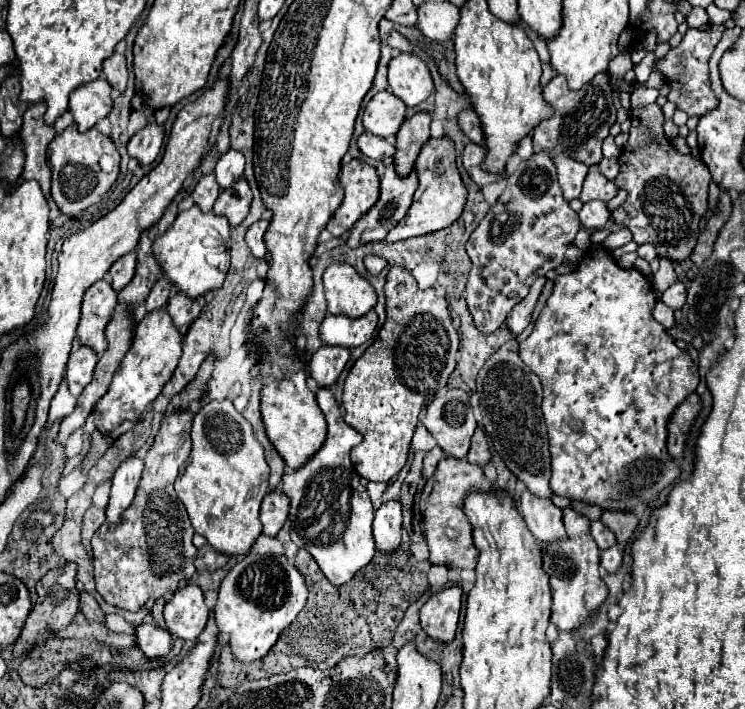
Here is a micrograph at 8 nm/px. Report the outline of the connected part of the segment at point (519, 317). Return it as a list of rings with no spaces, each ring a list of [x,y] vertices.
[[[538,278],[538,282],[534,282],[534,286],[530,288],[530,294],[518,306],[514,306],[514,310],[506,318],[506,328],[510,330],[512,336],[518,336],[530,324],[534,304],[536,304],[536,300],[540,296],[540,290],[542,290],[544,282],[546,282],[546,278]]]

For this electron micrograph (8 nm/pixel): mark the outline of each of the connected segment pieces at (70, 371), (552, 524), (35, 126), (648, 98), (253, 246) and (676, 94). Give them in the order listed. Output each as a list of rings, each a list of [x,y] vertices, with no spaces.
[[[80,346],[76,352],[70,354],[68,368],[66,368],[66,378],[68,378],[68,384],[70,384],[70,394],[72,396],[80,396],[82,390],[86,388],[86,384],[90,384],[96,362],[98,362],[98,356],[88,346]]]
[[[524,490],[518,500],[518,510],[528,530],[540,542],[552,542],[566,536],[562,524],[562,510],[548,498],[538,498],[530,490]]]
[[[42,102],[30,106],[24,114],[24,124],[22,124],[22,148],[24,148],[24,170],[20,174],[20,180],[38,180],[42,194],[50,198],[50,168],[48,168],[48,158],[46,150],[52,138],[56,136],[56,130],[52,126],[44,124],[44,108]]]
[[[638,86],[632,92],[632,108],[634,106],[648,106],[650,102],[656,102],[658,98],[658,90],[656,88],[648,88],[648,86]]]
[[[262,218],[262,220],[254,222],[246,232],[246,244],[256,258],[264,258],[264,254],[266,254],[266,246],[264,246],[266,228],[268,228],[268,220]]]
[[[710,26],[708,30],[696,32],[696,30],[688,30],[682,38],[682,42],[672,48],[662,60],[658,60],[658,70],[664,76],[664,82],[670,88],[668,100],[672,100],[676,104],[676,108],[684,110],[688,116],[704,116],[710,110],[716,108],[718,98],[714,96],[712,88],[710,88],[710,74],[708,74],[708,60],[716,48],[716,44],[722,38],[722,32],[726,28],[724,26]]]

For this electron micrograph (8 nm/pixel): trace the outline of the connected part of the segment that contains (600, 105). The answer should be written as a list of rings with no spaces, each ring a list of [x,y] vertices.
[[[596,74],[578,92],[568,90],[566,78],[554,76],[544,86],[544,98],[554,108],[554,116],[534,128],[534,132],[532,132],[534,152],[544,152],[546,150],[552,158],[560,152],[572,152],[568,156],[572,156],[574,160],[578,160],[586,166],[600,164],[602,142],[610,134],[610,126],[616,122],[616,114],[618,114],[618,110],[614,108],[614,102],[612,102],[612,90],[608,86],[606,74]]]

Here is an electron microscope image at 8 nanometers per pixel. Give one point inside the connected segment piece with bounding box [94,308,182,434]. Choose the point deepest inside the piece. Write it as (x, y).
(156, 348)

